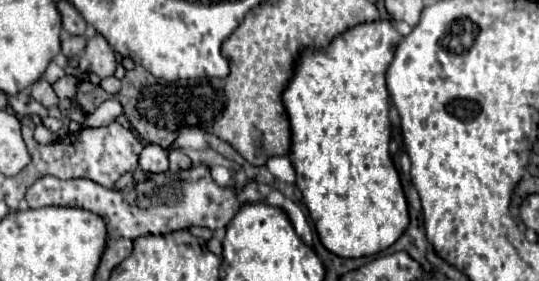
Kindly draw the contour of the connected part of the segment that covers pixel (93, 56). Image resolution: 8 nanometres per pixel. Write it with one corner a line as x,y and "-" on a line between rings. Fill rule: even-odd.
95,33
87,41
87,47
85,47
81,61
79,61
79,69
83,73
97,73
103,79
103,77
113,75
115,67
117,67
115,51
111,49
111,45
105,41
103,35

